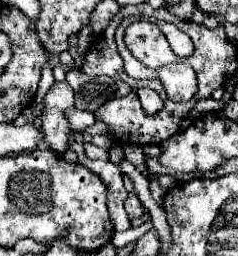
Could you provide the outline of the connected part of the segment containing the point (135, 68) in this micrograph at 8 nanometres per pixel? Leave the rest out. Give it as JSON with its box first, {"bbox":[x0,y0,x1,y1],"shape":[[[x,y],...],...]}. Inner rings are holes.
{"bbox":[123,58,155,80],"shape":[[[136,58],[135,60],[136,61],[124,61],[123,59],[124,69],[126,73],[138,80],[154,79],[153,76],[155,76],[155,74],[153,74],[153,72],[155,72],[155,70],[148,69]]]}

